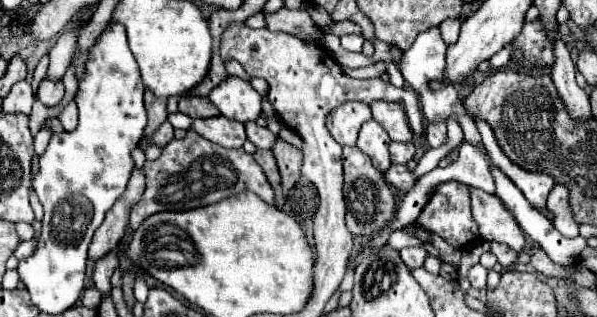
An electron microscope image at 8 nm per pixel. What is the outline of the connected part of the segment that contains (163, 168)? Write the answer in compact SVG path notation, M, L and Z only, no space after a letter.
M189 129L183 139L169 141L163 147L159 159L145 161L143 171L147 175L147 189L139 205L131 209L131 229L137 229L145 217L157 211L183 211L203 207L237 195L245 189L263 197L263 201L273 203L273 189L267 183L263 169L257 165L253 155L245 153L243 149L223 149L221 145L199 137L193 129Z

